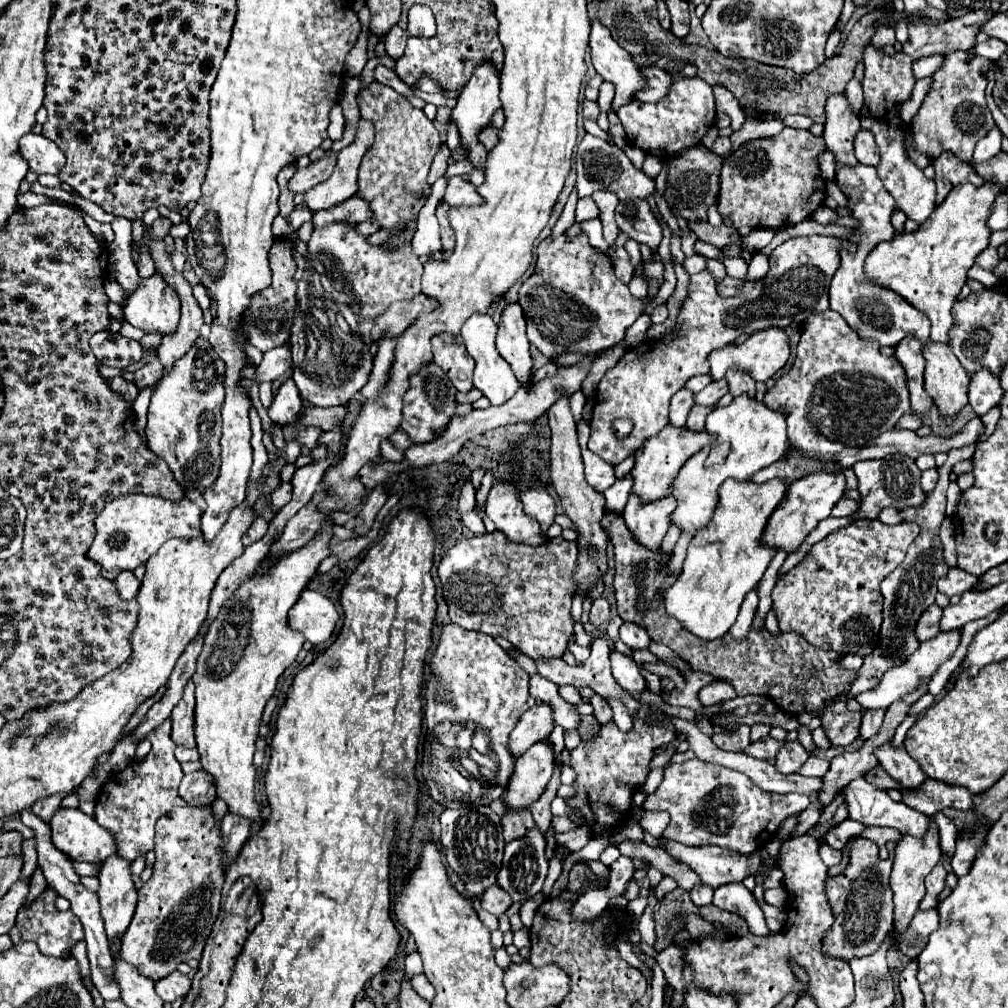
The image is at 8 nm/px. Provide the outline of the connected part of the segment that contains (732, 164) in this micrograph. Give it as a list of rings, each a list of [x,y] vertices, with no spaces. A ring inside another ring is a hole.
[[[785,127],[777,137],[755,139],[743,143],[731,157],[725,159],[721,171],[721,195],[719,195],[719,213],[731,219],[739,235],[749,235],[753,229],[787,229],[805,219],[811,219],[813,213],[823,207],[825,185],[827,181],[819,169],[819,157],[825,151],[825,139],[813,135],[809,129]]]

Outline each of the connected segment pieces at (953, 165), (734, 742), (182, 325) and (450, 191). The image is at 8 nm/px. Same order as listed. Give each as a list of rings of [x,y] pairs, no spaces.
[[[943,153],[937,161],[933,161],[933,167],[935,167],[935,183],[937,183],[937,205],[961,181],[969,181],[977,187],[983,185],[983,179],[975,173],[975,169],[969,163],[957,159],[953,153]]]
[[[739,723],[735,729],[723,729],[721,733],[715,733],[711,739],[723,751],[743,751],[751,743],[749,741],[749,725]]]
[[[147,241],[147,245],[149,245],[149,249],[151,249],[151,255],[153,255],[153,261],[155,261],[157,271],[163,273],[163,279],[177,291],[177,295],[179,295],[179,299],[181,299],[181,321],[179,321],[179,325],[177,325],[177,329],[175,329],[173,335],[169,333],[169,335],[163,337],[163,341],[161,341],[161,345],[159,345],[159,353],[157,353],[157,359],[163,363],[163,371],[165,371],[165,373],[171,373],[173,367],[175,367],[175,363],[193,347],[195,339],[199,337],[199,329],[201,329],[201,325],[203,325],[203,311],[201,311],[197,299],[193,297],[193,291],[191,291],[191,285],[187,283],[187,279],[173,269],[171,259],[169,259],[169,253],[165,251],[163,241]]]
[[[451,177],[449,179],[449,185],[447,185],[443,199],[447,199],[447,203],[451,207],[461,207],[461,205],[473,207],[473,205],[485,203],[485,199],[477,193],[477,187],[469,181],[465,181],[463,177]]]

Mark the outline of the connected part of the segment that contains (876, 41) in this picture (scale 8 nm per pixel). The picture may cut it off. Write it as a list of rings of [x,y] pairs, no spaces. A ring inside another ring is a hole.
[[[881,25],[877,29],[877,35],[873,35],[873,43],[871,45],[881,51],[885,45],[893,45],[893,43],[895,43],[895,31],[889,29],[887,25]]]

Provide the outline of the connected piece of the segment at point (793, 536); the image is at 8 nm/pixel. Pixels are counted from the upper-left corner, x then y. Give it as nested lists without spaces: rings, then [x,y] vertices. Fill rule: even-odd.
[[[813,473],[799,481],[793,481],[785,493],[785,499],[777,507],[777,511],[771,515],[767,529],[761,537],[761,543],[767,547],[773,547],[777,551],[785,551],[787,555],[795,553],[799,545],[805,541],[805,537],[817,527],[819,521],[827,519],[831,515],[831,509],[845,493],[845,477],[843,475],[829,475],[829,473]]]

